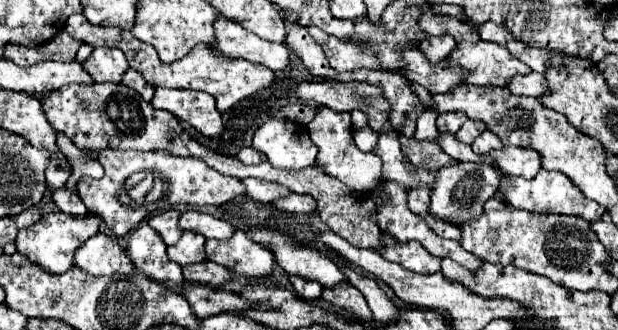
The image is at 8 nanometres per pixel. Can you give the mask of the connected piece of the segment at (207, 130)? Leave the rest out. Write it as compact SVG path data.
M157 87L151 105L171 111L179 121L185 121L205 137L217 137L223 131L221 113L217 111L215 101L203 91Z

